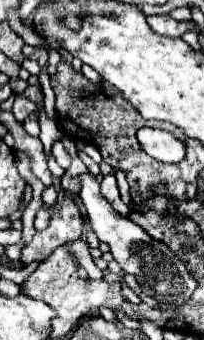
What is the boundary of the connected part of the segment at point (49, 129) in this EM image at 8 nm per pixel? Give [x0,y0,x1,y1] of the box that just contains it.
[39,109,64,156]

